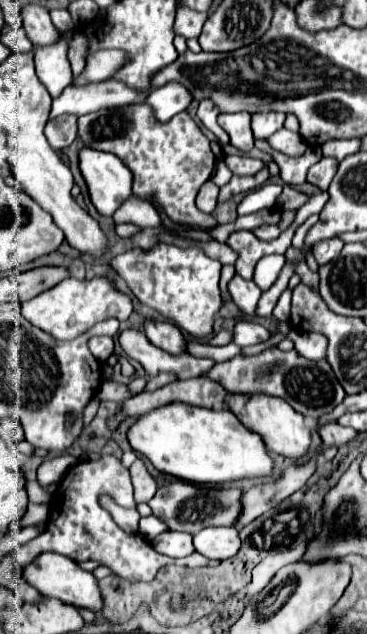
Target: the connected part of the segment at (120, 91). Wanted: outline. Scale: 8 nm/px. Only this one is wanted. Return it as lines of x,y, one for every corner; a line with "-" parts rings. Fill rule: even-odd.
98,82
88,86
66,86
64,92
52,100
50,120
60,114
90,114
102,108
118,108
128,106
132,102
144,102
146,96
136,96
136,92
128,92
120,82

